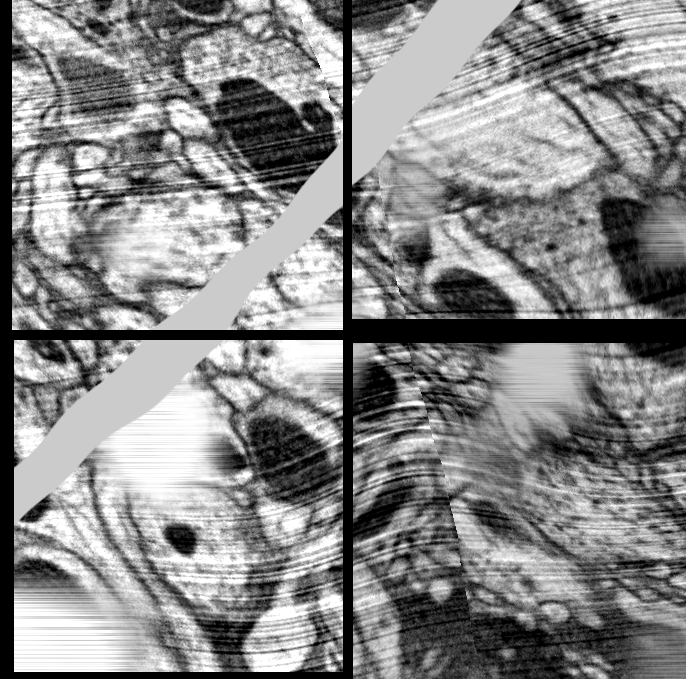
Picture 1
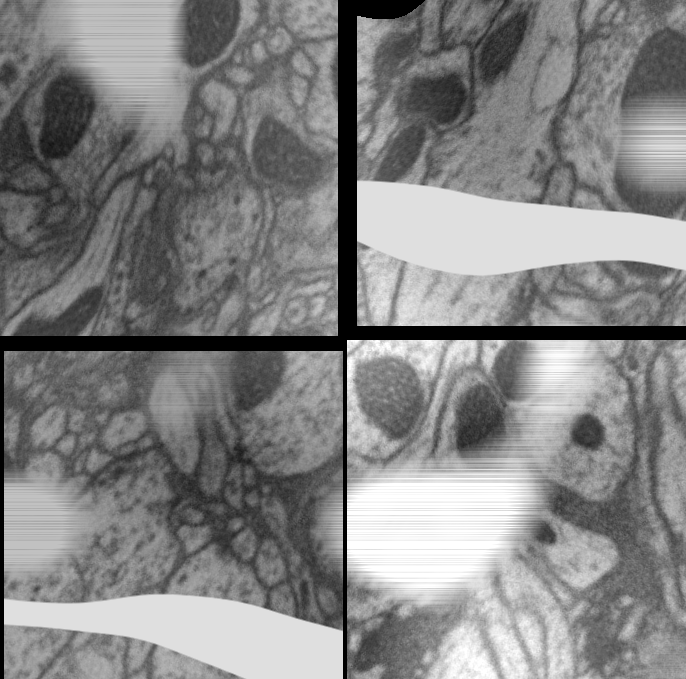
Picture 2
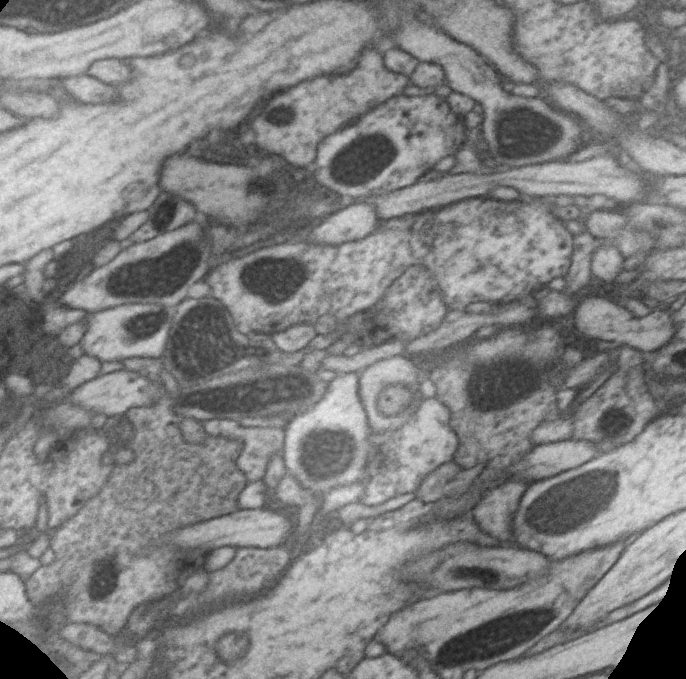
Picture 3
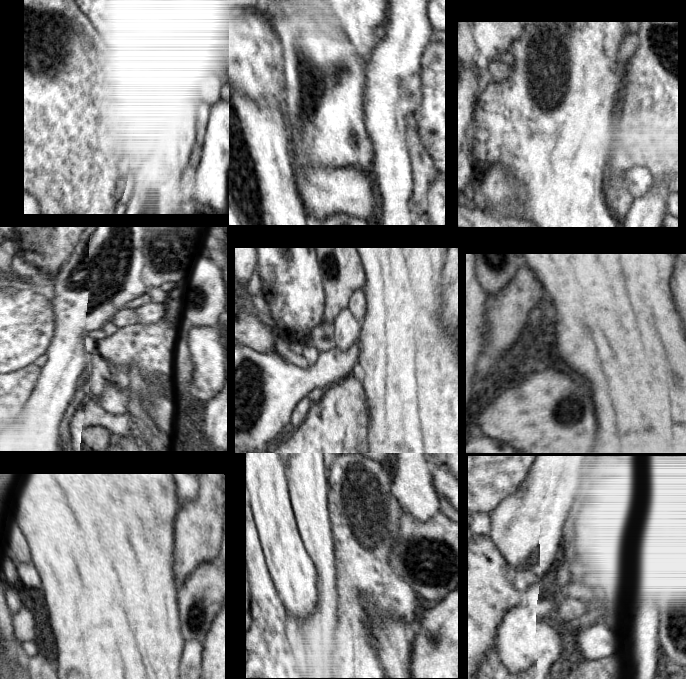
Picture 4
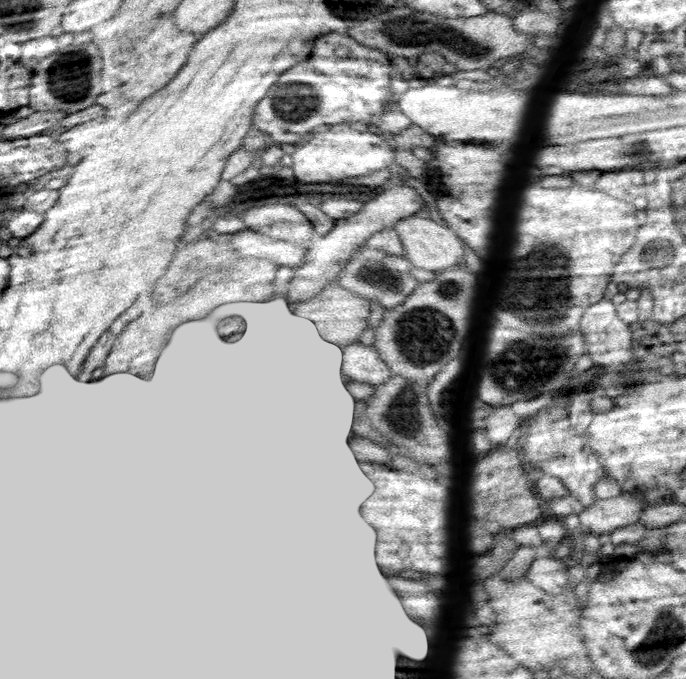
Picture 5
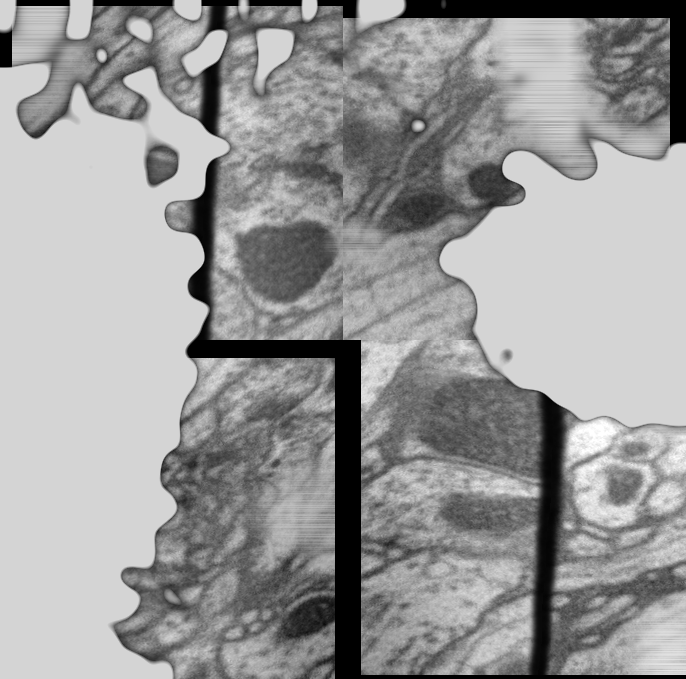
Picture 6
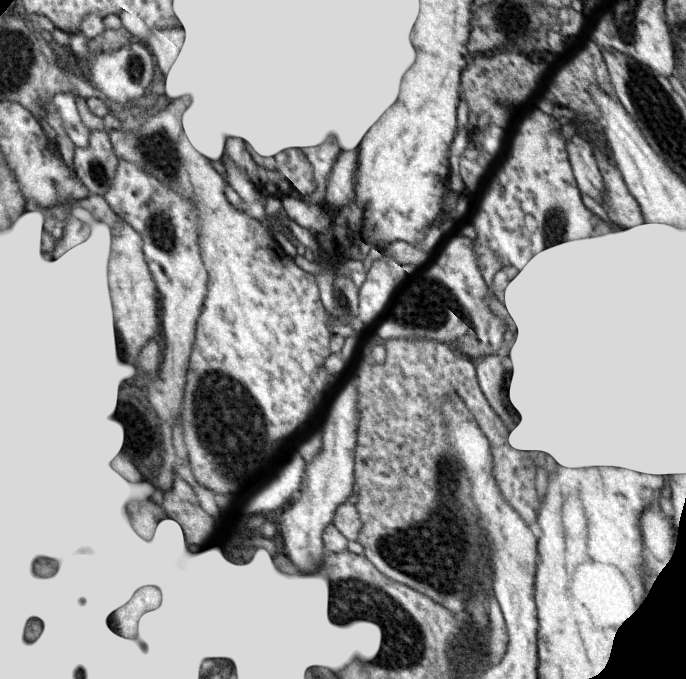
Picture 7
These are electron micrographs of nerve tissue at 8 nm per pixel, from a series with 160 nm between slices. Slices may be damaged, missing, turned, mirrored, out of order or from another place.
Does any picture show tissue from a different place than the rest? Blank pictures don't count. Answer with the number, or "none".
5

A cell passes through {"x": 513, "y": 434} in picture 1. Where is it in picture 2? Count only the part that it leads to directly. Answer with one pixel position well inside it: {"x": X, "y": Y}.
{"x": 224, "y": 101}

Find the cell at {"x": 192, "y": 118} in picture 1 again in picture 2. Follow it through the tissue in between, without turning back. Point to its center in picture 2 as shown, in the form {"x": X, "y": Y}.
{"x": 49, "y": 426}

